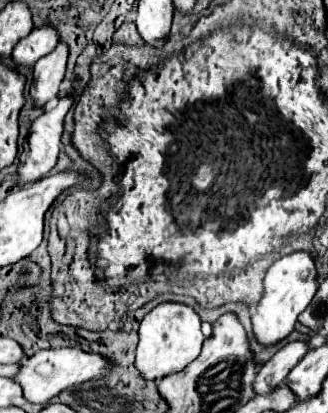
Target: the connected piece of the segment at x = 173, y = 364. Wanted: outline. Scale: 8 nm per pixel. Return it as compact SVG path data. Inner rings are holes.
M175 302L159 304L143 318L139 326L135 368L145 380L159 380L167 374L181 372L185 366L189 366L199 356L201 344L203 344L201 320L193 308Z

